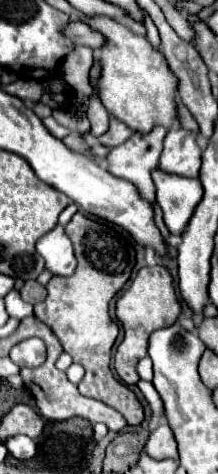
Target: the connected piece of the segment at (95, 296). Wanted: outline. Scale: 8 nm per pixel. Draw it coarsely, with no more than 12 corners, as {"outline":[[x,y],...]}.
{"outline":[[83,212],[65,226],[77,268],[53,276],[35,316],[85,368],[79,392],[129,426],[145,418],[109,366],[109,302],[135,242]]}

